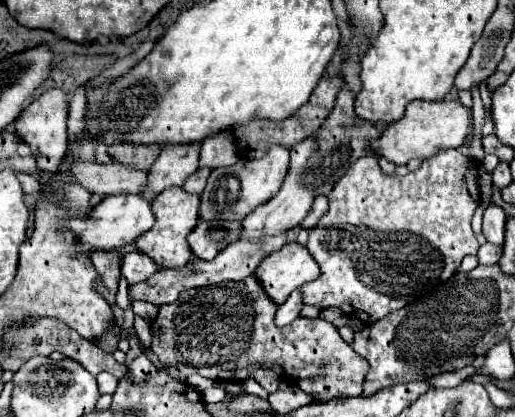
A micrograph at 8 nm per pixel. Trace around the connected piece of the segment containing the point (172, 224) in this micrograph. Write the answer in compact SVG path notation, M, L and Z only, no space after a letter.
M168 188L160 192L152 200L156 224L136 240L138 250L148 254L160 268L184 268L192 258L192 250L188 246L188 234L194 230L198 222L198 208L200 208L200 196L190 194L184 188Z

